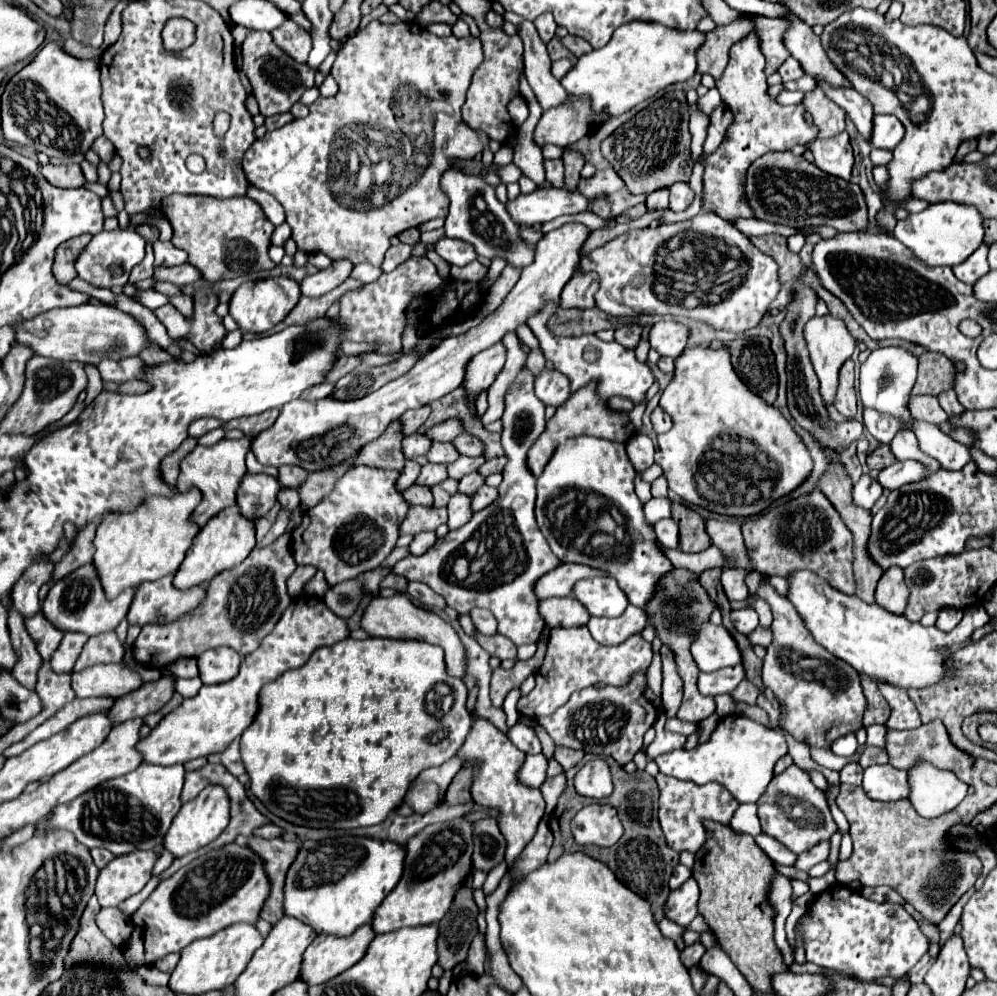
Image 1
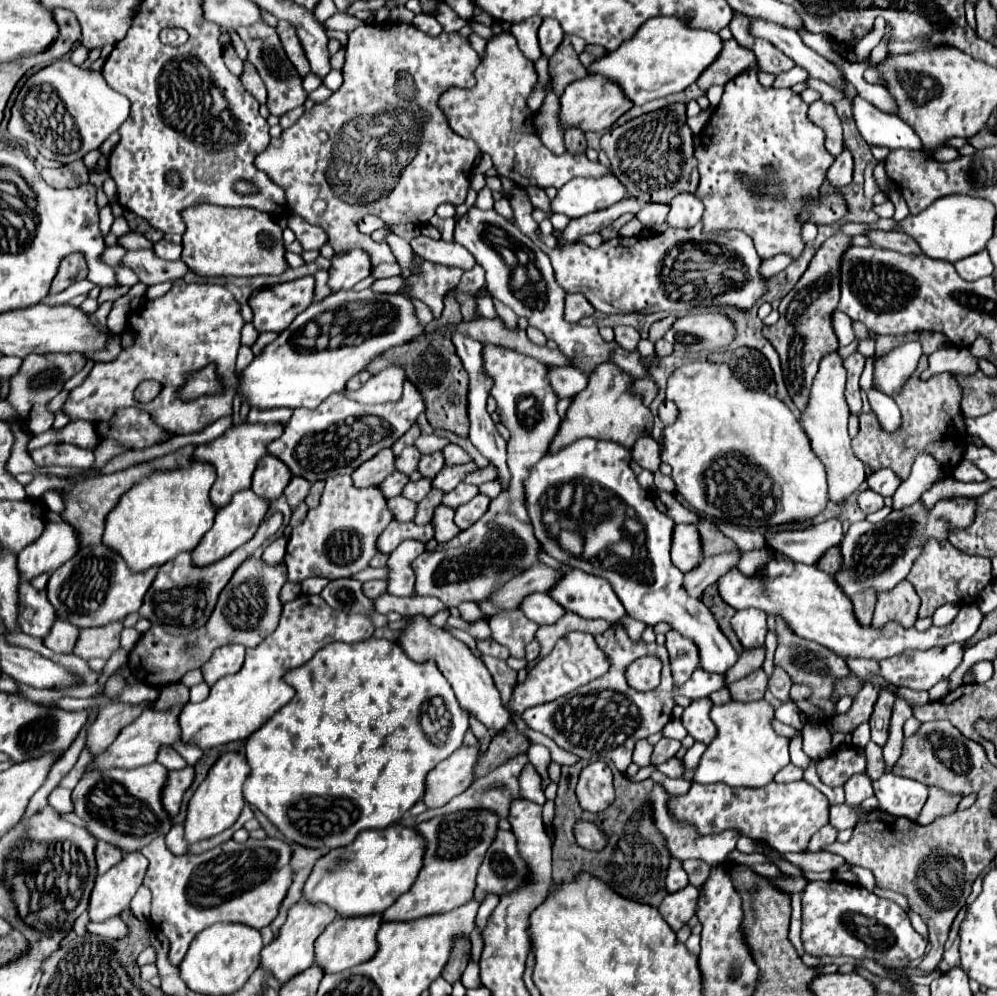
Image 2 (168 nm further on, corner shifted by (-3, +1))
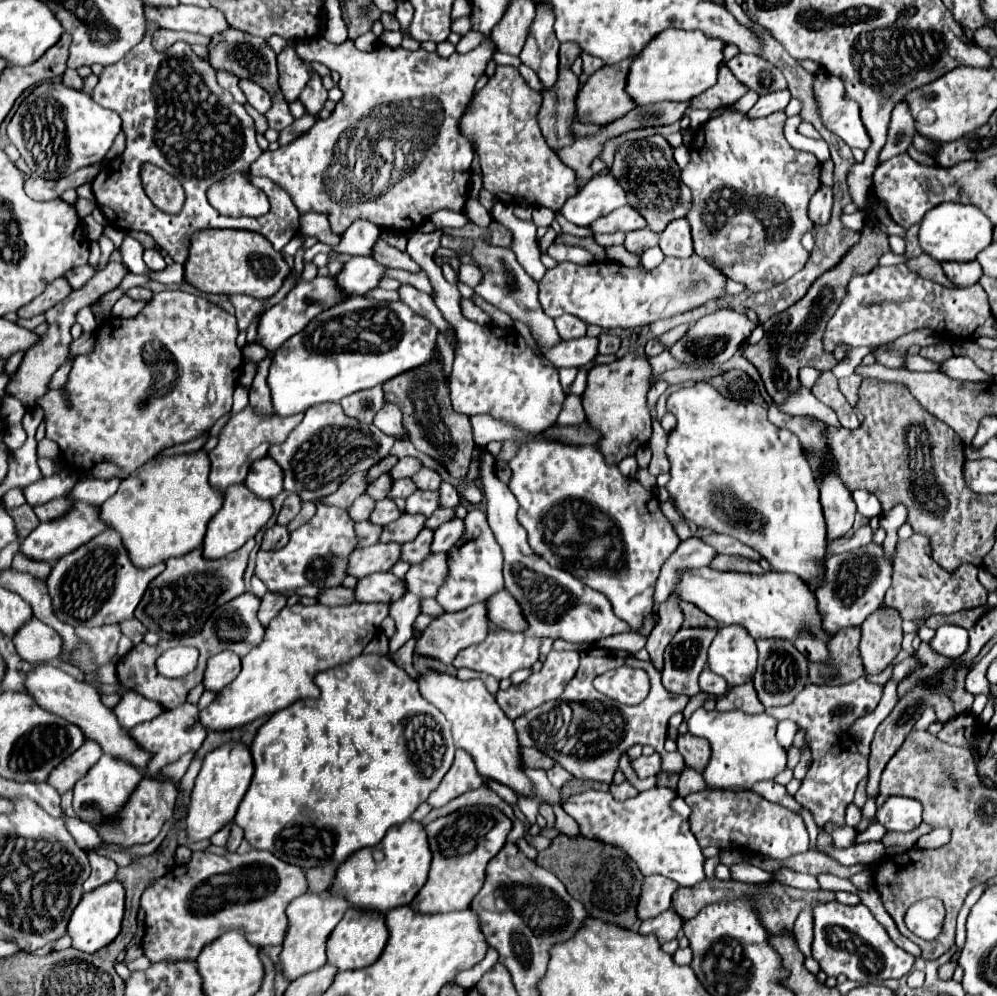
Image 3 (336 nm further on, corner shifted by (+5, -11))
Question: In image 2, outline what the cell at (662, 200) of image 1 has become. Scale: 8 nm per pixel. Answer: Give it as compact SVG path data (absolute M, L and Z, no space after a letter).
M645 204L643 210L637 214L637 218L645 230L653 230L655 226L665 222L667 212L669 212L669 206L665 204Z

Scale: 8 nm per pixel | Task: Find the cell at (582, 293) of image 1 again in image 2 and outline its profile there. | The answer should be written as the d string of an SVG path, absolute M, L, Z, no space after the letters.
M571 294L565 296L565 320L567 322L579 322L585 316L591 316L595 308L583 298L583 294Z

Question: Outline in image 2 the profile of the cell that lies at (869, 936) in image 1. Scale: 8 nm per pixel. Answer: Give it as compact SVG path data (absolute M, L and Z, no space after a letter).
M809 882L803 892L803 932L805 950L815 956L875 958L887 968L901 968L925 954L927 942L913 930L903 908L891 900L877 898L859 884Z

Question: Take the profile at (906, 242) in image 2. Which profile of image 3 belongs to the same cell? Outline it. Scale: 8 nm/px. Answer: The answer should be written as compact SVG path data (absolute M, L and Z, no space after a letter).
M921 254L917 258L909 258L905 264L907 264L907 268L911 268L921 278L939 282L943 286L951 286L951 282L947 282L947 276L943 274L943 268L937 262L931 262L931 258L927 258L927 254Z

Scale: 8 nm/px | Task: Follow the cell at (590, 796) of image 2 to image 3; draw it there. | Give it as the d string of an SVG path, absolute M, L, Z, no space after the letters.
M655 786L651 790L639 792L639 796L631 800L617 802L609 792L587 790L571 796L563 808L577 820L579 830L585 836L623 846L623 850L627 850L627 854L637 862L643 876L661 874L675 880L679 886L693 886L705 878L705 856L689 830L689 822L671 810L669 802L675 796L675 788Z

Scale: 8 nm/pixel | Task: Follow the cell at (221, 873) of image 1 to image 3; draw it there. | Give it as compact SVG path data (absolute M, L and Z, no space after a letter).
M251 850L247 854L235 852L227 856L217 856L211 852L193 852L187 864L171 868L165 876L151 880L143 890L141 908L145 910L145 938L141 948L149 962L155 964L195 960L207 942L213 942L215 938L229 930L243 932L245 938L257 948L279 944L287 928L285 908L293 898L305 894L305 890L307 882L303 870L299 866L291 866L275 858L267 850Z

